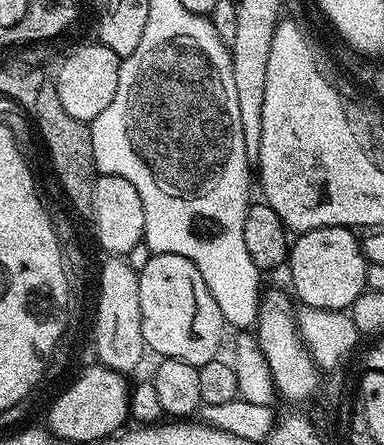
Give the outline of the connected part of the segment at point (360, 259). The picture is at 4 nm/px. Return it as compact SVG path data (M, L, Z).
M322 226L299 233L291 241L286 261L286 271L292 275L291 291L295 299L303 307L331 312L351 309L352 303L366 291L368 266L361 237L353 229L342 226Z

